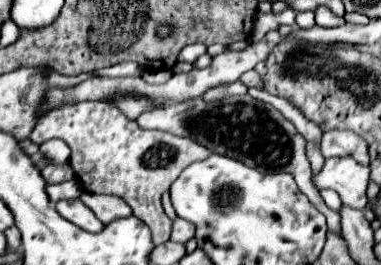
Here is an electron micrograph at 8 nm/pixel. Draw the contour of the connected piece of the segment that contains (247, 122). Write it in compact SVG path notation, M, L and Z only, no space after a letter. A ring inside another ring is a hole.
M231 95L211 103L207 103L205 99L193 99L193 101L145 111L143 115L137 117L137 123L141 129L159 129L159 131L173 133L177 137L191 137L193 141L207 147L211 153L233 157L259 171L291 173L299 189L327 217L327 227L331 231L341 233L339 213L331 211L325 205L319 189L311 181L311 165L305 155L305 143L307 143L305 137L275 107L253 99L251 95Z

